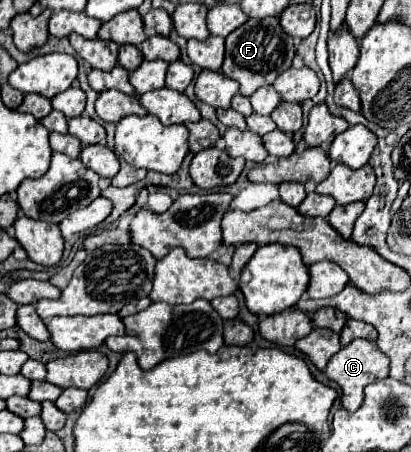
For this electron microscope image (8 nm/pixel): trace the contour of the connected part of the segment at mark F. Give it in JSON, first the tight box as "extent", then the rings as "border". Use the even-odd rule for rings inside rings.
{"extent":[223,18,295,96],"border":[[[249,18],[245,26],[237,28],[229,38],[225,40],[225,62],[223,62],[223,74],[237,80],[241,84],[239,92],[243,96],[251,96],[257,88],[273,84],[277,74],[285,72],[291,66],[295,54],[293,38],[283,32],[279,26],[279,18]]]}

